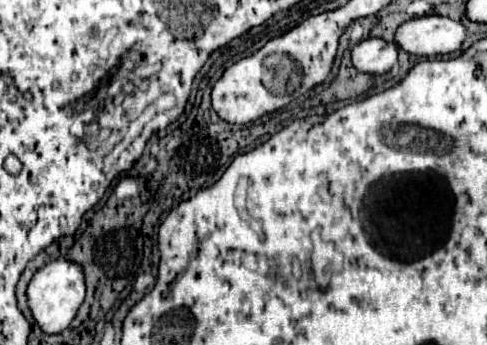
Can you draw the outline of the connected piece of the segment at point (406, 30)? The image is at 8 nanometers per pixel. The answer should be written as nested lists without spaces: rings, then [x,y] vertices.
[[[427,15],[405,21],[395,33],[395,43],[399,43],[401,49],[425,57],[459,51],[465,39],[467,29],[459,21],[441,15]]]

